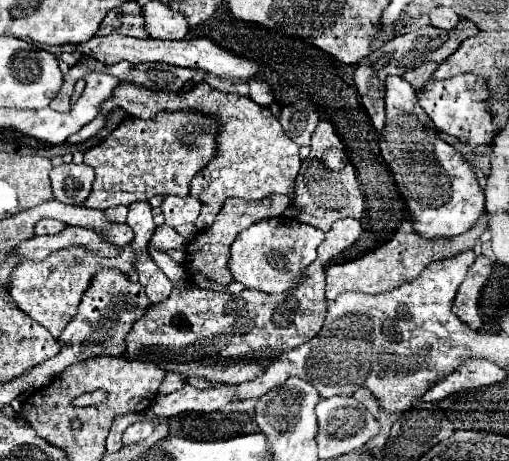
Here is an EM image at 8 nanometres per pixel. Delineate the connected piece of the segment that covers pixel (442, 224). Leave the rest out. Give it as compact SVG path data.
M401 76L387 78L385 112L387 124L379 138L379 150L407 200L415 230L425 238L451 238L469 230L485 206L475 168L451 144L441 140L433 120L419 106L415 88Z

